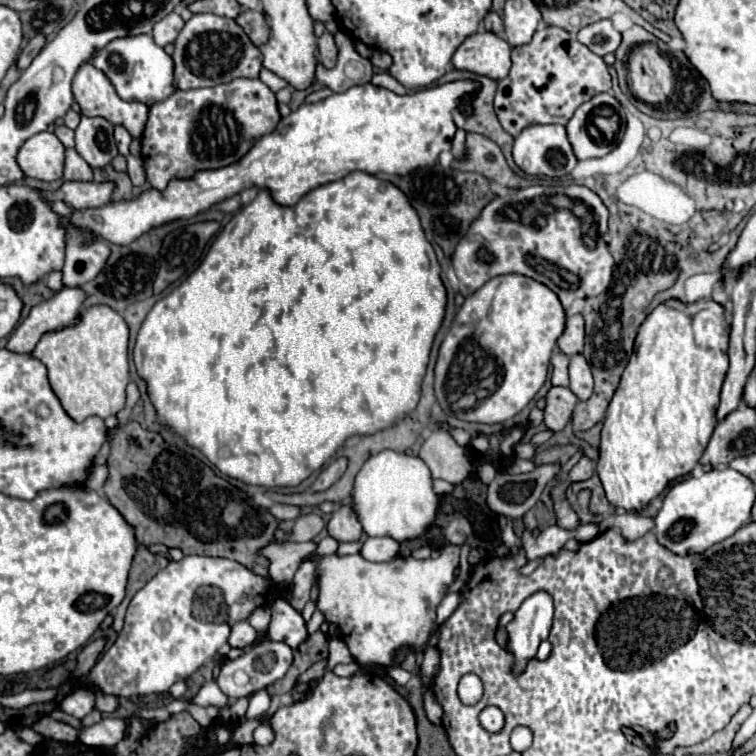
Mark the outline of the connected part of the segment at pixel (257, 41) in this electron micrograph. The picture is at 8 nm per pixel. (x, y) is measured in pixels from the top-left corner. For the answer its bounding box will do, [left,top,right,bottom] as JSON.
[234,10,270,46]

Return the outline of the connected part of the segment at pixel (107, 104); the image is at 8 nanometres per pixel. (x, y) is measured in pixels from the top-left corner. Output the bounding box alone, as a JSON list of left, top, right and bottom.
[72,62,148,138]

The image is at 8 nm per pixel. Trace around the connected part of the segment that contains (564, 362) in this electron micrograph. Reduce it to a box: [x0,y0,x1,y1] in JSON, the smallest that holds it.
[552,354,568,386]

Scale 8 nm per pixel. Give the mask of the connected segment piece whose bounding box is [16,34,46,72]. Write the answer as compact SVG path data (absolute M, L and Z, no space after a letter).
M36 34L36 36L26 44L26 48L20 52L18 62L16 62L16 66L18 66L20 72L30 66L30 62L38 56L38 52L44 48L44 44L46 44L46 38L44 38L42 34Z

